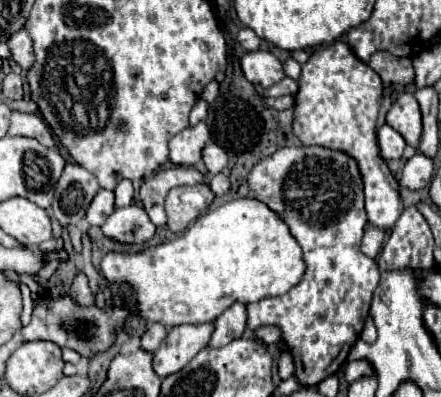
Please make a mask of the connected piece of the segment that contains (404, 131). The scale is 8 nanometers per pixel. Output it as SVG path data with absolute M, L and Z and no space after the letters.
M412 92L398 94L386 114L386 124L390 124L410 146L418 146L422 134L422 114Z

